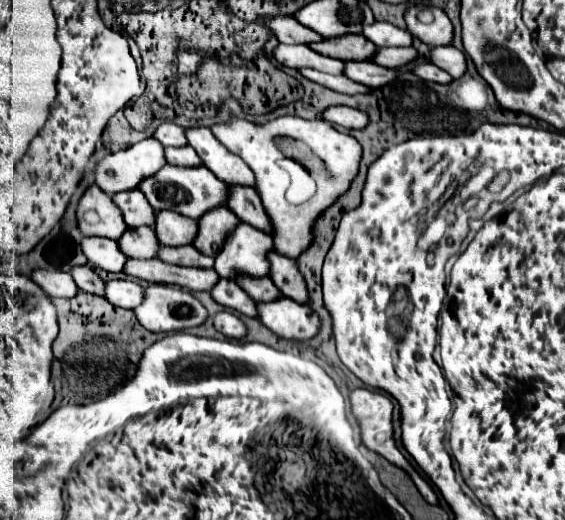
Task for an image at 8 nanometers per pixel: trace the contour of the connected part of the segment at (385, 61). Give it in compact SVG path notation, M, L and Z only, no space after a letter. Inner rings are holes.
M412 46L408 48L378 48L372 56L372 62L384 66L384 68L400 68L402 64L416 58L416 50Z

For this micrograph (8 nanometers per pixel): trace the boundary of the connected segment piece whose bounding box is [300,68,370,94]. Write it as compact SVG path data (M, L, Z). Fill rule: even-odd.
M302 68L300 74L306 76L308 80L312 80L312 82L316 82L316 84L322 84L322 86L326 86L326 88L330 88L330 90L336 90L336 92L342 92L342 94L360 94L360 92L370 92L368 86L358 84L358 82L352 82L352 80L346 78L344 74L334 76L334 74L318 72L318 70L312 70L312 68Z

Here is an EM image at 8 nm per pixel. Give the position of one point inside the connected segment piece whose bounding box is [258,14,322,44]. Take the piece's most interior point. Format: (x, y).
(285, 28)

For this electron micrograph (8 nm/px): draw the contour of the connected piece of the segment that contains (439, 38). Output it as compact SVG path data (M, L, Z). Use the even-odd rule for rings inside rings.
M408 6L404 18L408 24L408 32L428 46L440 46L440 44L450 44L452 42L452 22L448 14L442 8L432 8L434 22L432 24L422 24L418 18L418 6Z

